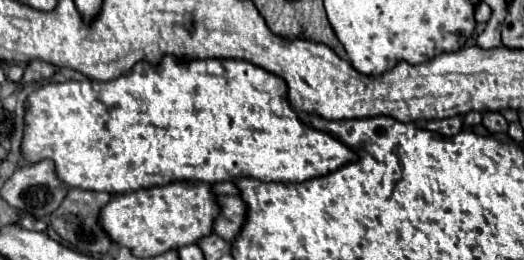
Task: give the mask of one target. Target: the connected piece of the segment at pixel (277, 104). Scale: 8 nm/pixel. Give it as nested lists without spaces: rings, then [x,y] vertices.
[[[166,56],[160,66],[152,66],[148,62],[138,62],[126,76],[120,76],[120,78],[108,80],[108,82],[98,82],[98,80],[50,82],[50,84],[34,90],[28,96],[28,100],[26,100],[26,122],[28,122],[28,128],[26,128],[26,134],[22,140],[22,154],[24,154],[26,162],[34,164],[34,162],[40,162],[44,158],[50,158],[56,164],[58,178],[66,186],[82,188],[82,190],[108,192],[108,194],[126,194],[126,192],[134,192],[140,188],[166,186],[166,184],[182,182],[182,180],[200,180],[200,182],[216,184],[216,182],[226,182],[226,180],[238,180],[244,176],[262,180],[262,182],[284,182],[284,184],[306,182],[306,180],[336,172],[342,166],[358,160],[358,154],[352,152],[346,144],[342,144],[340,140],[336,140],[328,132],[310,128],[308,124],[304,124],[300,120],[300,116],[294,112],[294,108],[288,102],[288,84],[280,76],[276,76],[276,74],[272,74],[260,66],[254,66],[246,60],[210,58],[210,60],[194,60],[190,64],[178,64],[172,56]]]

